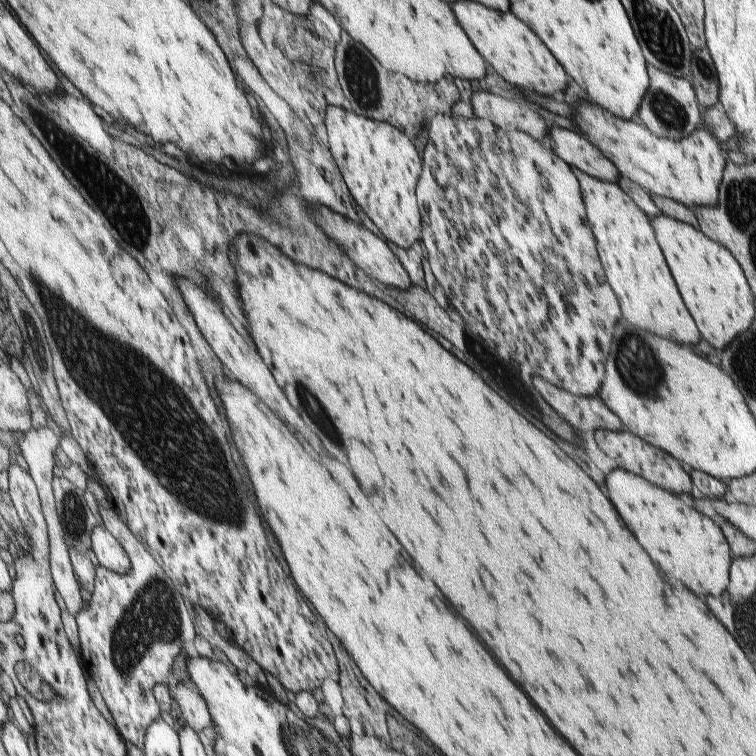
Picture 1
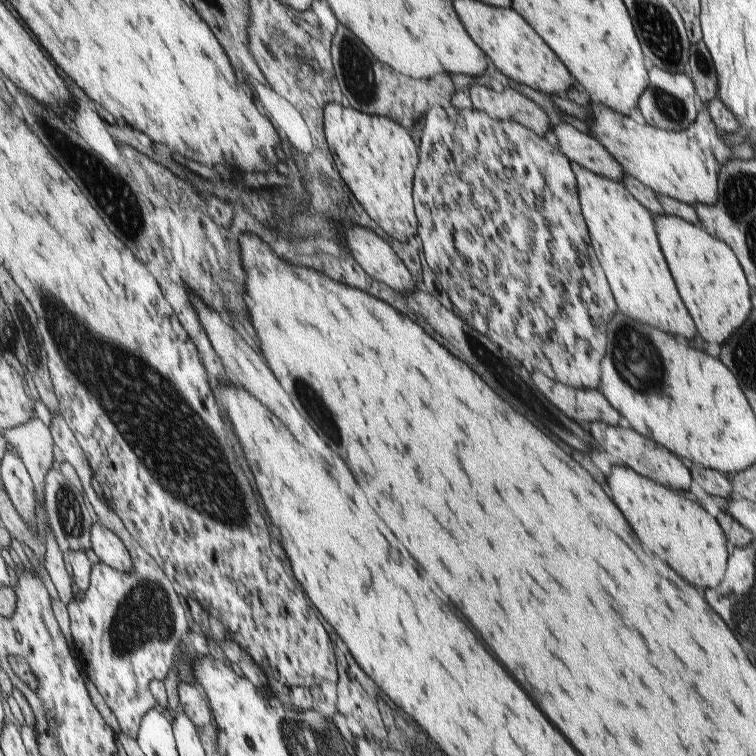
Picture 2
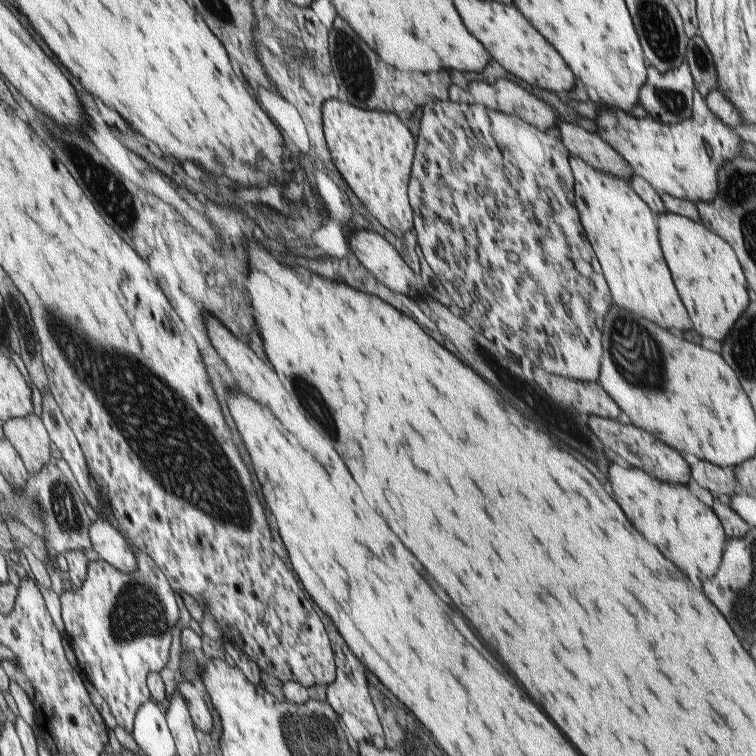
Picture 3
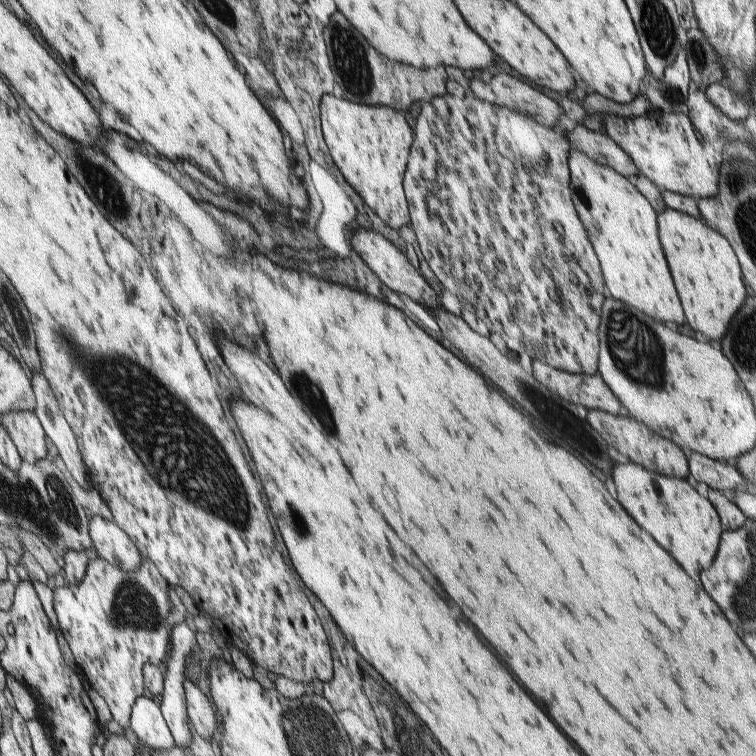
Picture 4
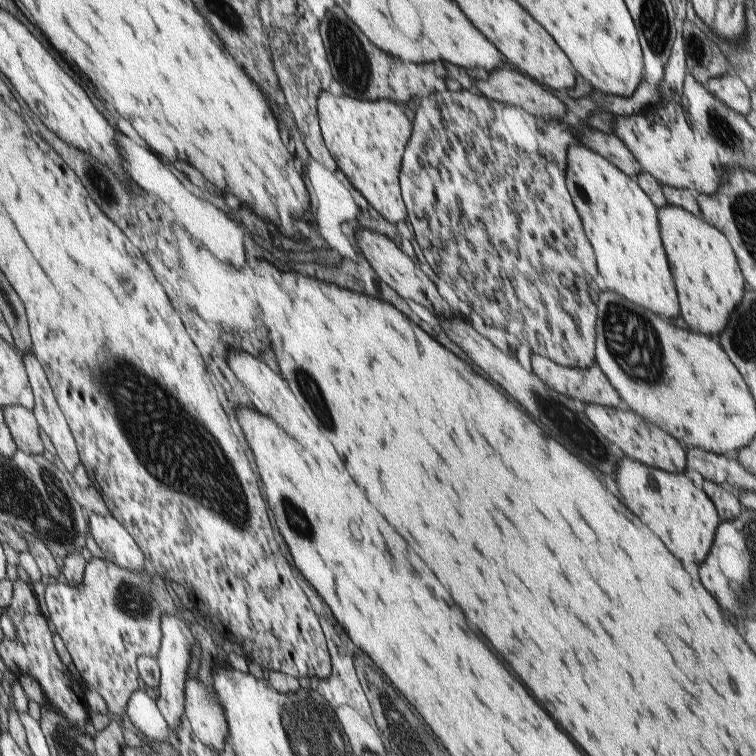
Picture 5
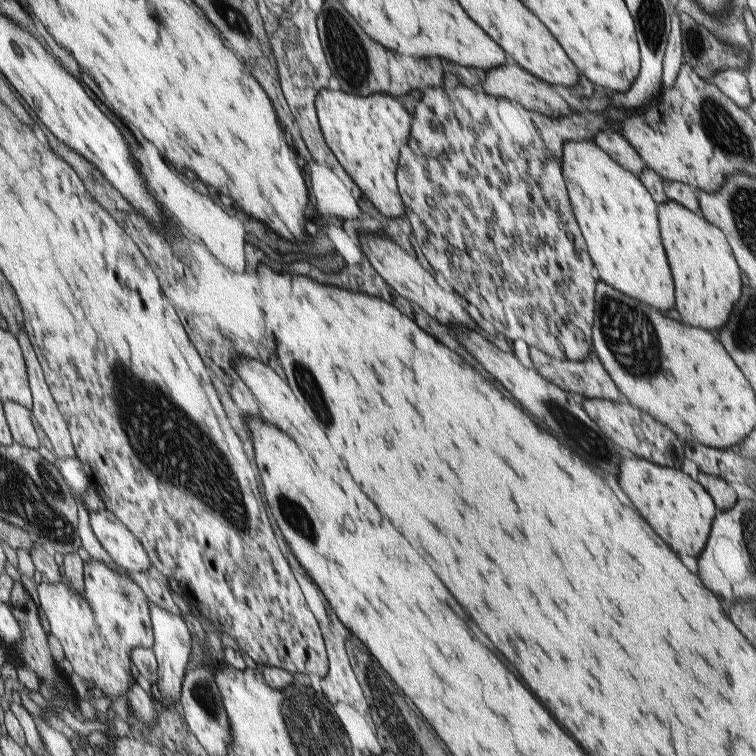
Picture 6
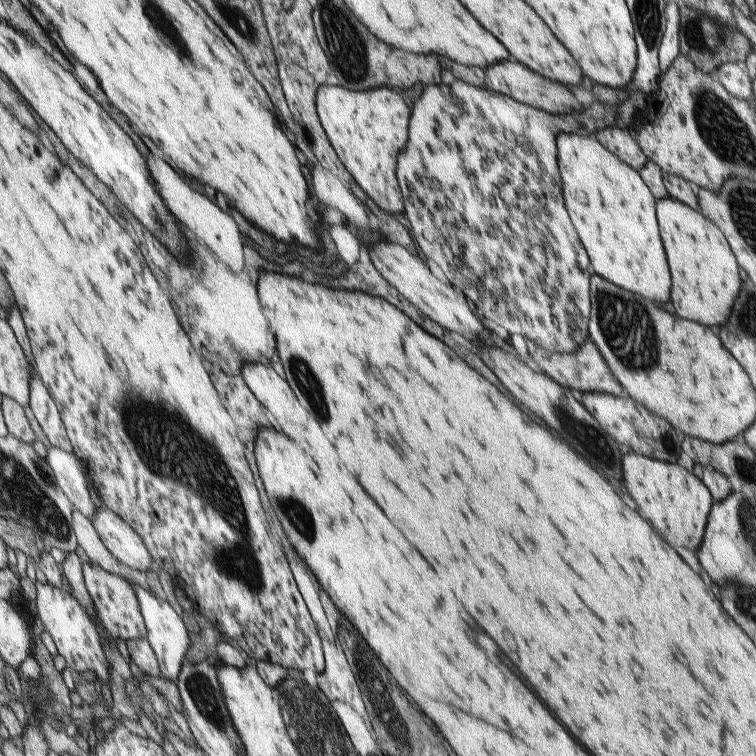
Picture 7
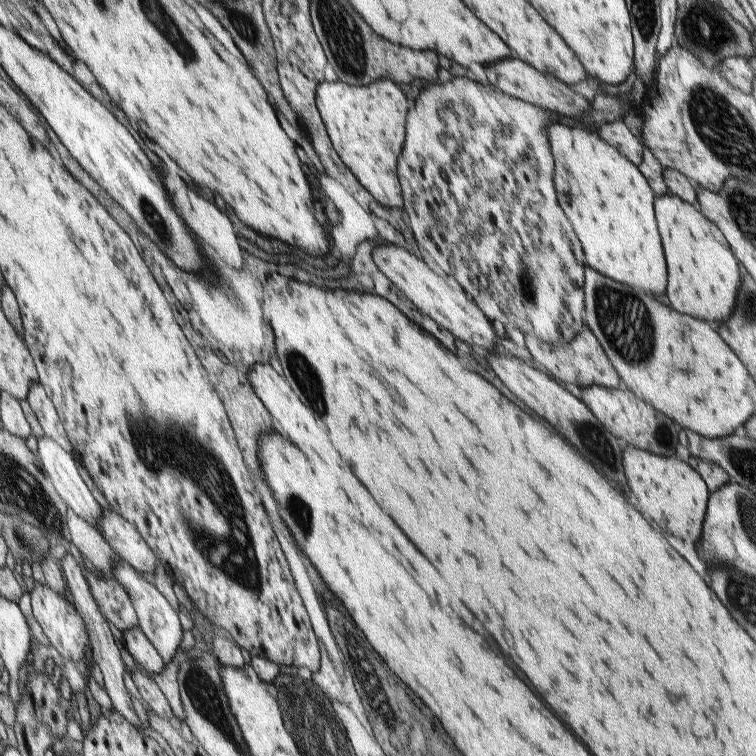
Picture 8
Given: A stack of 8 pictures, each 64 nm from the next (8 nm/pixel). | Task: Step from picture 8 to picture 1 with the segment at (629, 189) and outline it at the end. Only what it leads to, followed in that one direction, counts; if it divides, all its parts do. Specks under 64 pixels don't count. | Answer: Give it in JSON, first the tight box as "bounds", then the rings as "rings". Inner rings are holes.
{"bounds":[572,166,700,344],"rings":[[[574,166],[572,172],[581,188],[587,219],[592,224],[606,276],[621,299],[626,321],[634,328],[666,336],[680,344],[698,344],[700,332],[697,324],[682,300],[646,213],[636,206],[617,182],[595,179]]]}

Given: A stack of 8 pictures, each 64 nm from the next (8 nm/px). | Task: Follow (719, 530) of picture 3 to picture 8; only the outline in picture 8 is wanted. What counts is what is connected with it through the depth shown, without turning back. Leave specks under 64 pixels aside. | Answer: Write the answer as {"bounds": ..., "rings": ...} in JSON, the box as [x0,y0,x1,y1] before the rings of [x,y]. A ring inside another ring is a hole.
{"bounds":[623,445,710,542],"rings":[[[628,445],[623,451],[623,468],[628,478],[628,486],[636,496],[636,508],[642,512],[642,516],[650,516],[658,528],[662,526],[664,532],[670,532],[672,536],[684,540],[684,542],[700,542],[703,532],[703,522],[707,511],[710,491],[702,477],[688,463],[680,462],[676,457],[663,457],[658,454],[649,453]]]}

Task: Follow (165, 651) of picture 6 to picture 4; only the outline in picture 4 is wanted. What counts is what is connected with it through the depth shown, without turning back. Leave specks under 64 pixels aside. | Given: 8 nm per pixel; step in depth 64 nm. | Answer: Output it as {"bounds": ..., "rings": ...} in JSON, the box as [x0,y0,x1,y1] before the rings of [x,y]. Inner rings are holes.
{"bounds":[161,622,198,749],"rings":[[[185,622],[174,625],[172,627],[170,652],[168,652],[168,658],[166,658],[166,690],[164,690],[161,708],[177,744],[180,744],[182,749],[188,748],[194,742],[193,725],[190,720],[189,701],[186,691],[186,662],[188,662],[190,654],[194,652],[194,648],[198,648],[198,634]]]}

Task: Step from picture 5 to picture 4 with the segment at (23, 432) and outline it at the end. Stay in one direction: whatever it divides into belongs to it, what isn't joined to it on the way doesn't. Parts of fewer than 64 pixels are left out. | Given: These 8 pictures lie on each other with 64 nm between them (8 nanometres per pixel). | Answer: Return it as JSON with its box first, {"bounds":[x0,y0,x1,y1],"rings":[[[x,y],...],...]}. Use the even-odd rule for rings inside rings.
{"bounds":[3,411,49,464],"rings":[[[14,411],[4,416],[3,422],[16,442],[23,460],[28,460],[32,464],[47,460],[49,437],[36,412]]]}

